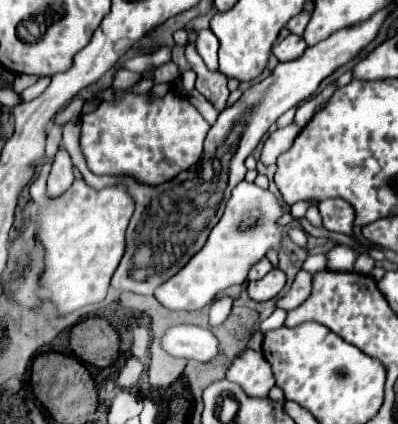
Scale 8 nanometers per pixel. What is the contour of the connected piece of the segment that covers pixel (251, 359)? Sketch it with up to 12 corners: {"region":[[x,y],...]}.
{"region":[[240,354],[226,378],[252,398],[266,398],[274,378],[264,354]]}

